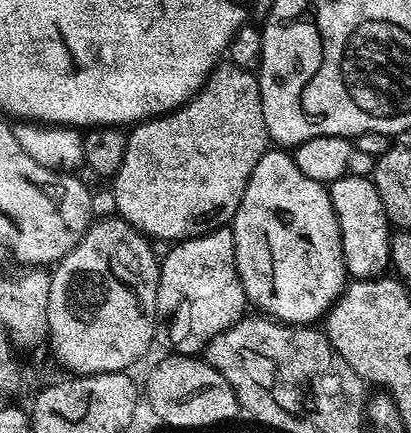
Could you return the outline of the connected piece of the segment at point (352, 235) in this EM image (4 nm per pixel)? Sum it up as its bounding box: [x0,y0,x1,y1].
[327,175,390,279]

